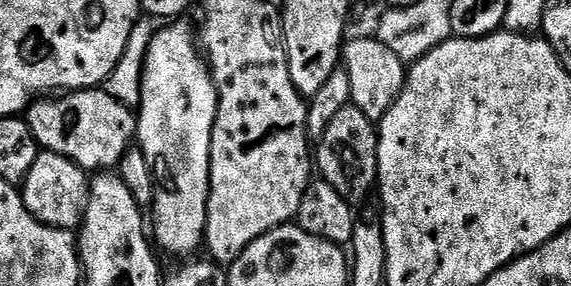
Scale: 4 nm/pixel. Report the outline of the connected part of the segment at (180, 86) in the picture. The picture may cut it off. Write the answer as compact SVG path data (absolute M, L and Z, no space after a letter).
M176 18L171 22L165 23L155 34L154 38L150 42L150 50L146 54L146 62L144 63L144 73L142 74L142 86L140 87L140 103L138 105L138 119L136 121L136 134L138 137L138 146L142 151L146 154L146 162L150 162L150 170L152 171L152 177L154 178L154 182L156 183L156 193L154 194L154 198L152 199L150 205L150 211L152 211L152 216L150 212L150 228L156 231L156 240L161 244L162 247L165 248L166 251L169 252L172 256L184 256L180 258L188 258L193 254L199 253L196 251L201 251L203 242L204 242L204 231L206 230L206 218L208 217L208 195L210 194L210 142L212 141L212 131L214 130L214 118L216 117L216 87L214 86L214 82L212 81L212 74L208 70L208 65L198 47L198 36L194 31L193 25L192 28L186 22L187 19L184 18Z

